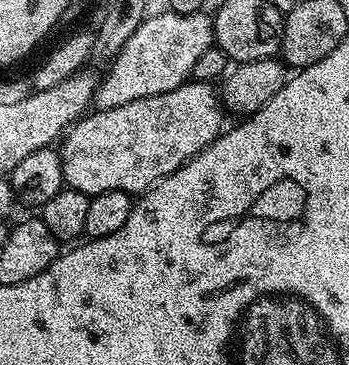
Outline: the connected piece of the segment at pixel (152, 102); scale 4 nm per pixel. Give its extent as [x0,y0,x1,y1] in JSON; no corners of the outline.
[59,81,227,197]

